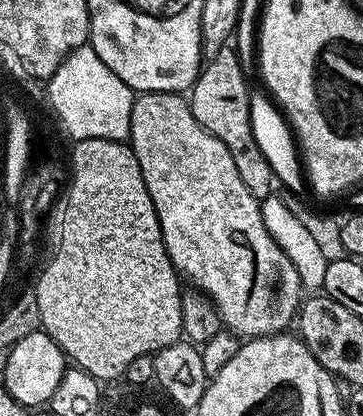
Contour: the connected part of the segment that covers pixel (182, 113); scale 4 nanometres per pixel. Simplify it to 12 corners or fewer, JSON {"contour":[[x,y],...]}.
{"contour":[[172,91],[128,142],[178,276],[238,337],[303,302],[227,145]]}

